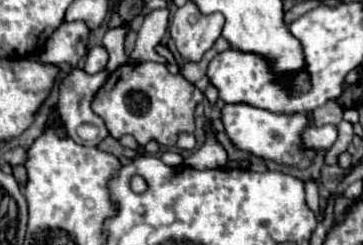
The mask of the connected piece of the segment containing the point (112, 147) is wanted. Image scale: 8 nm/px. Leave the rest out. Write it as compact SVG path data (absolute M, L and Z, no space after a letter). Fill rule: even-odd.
M107 137L107 139L103 139L99 145L97 145L97 149L101 149L101 151L107 151L107 153L113 153L113 155L123 155L123 157L135 157L137 153L135 151L129 151L129 149L123 149L117 141L113 141L111 137Z

